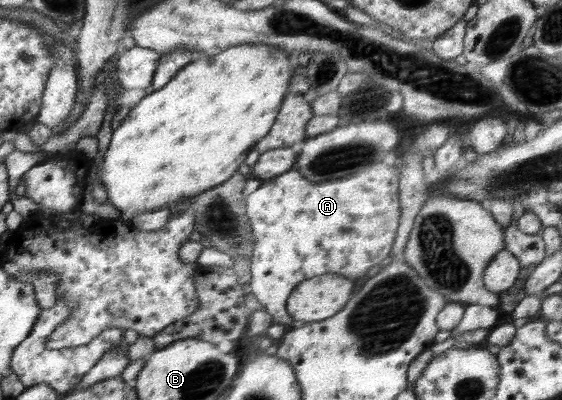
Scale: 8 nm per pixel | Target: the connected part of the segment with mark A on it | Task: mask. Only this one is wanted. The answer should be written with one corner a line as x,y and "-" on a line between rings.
373,163
347,177
327,182
309,182
297,169
261,182
259,188
249,195
247,218
252,223
253,247
251,293
273,317
273,324
286,328
295,322
287,310
288,299
301,282
308,278
331,273
345,278
361,278
367,270
392,252
400,222
399,195
400,169
397,164

